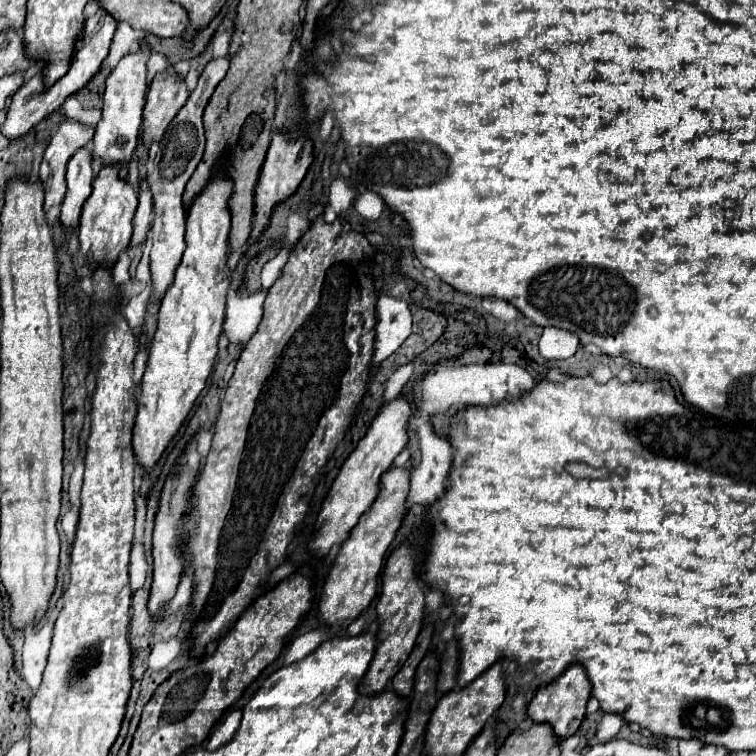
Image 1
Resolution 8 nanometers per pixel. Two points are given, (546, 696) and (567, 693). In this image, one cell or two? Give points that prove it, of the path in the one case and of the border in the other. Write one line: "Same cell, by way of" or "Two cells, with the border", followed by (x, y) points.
Same cell, by way of (546, 694)

